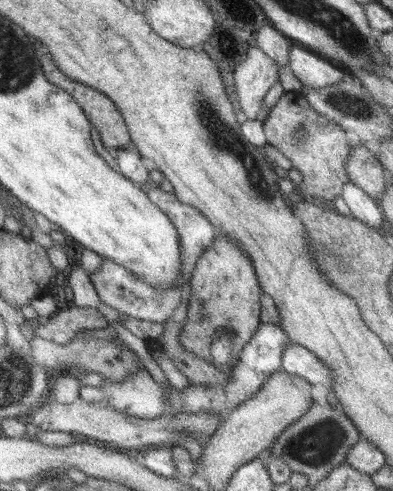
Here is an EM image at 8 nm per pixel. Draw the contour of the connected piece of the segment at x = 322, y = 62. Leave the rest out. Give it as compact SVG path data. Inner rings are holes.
M295 45L290 47L288 68L304 87L322 88L352 76L337 64Z

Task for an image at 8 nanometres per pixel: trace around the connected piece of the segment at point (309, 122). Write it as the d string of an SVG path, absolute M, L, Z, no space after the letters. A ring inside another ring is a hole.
M285 92L269 110L263 129L267 142L289 158L293 168L302 174L302 181L295 189L304 200L329 202L341 195L343 184L350 181L346 159L353 138L338 124L316 112L301 92Z

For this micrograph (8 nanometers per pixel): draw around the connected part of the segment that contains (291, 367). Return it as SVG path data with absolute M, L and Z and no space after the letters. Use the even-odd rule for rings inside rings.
M288 344L283 353L282 368L293 376L298 376L310 384L310 395L313 402L328 404L326 396L332 391L335 382L335 374L322 363L310 349L299 344Z

